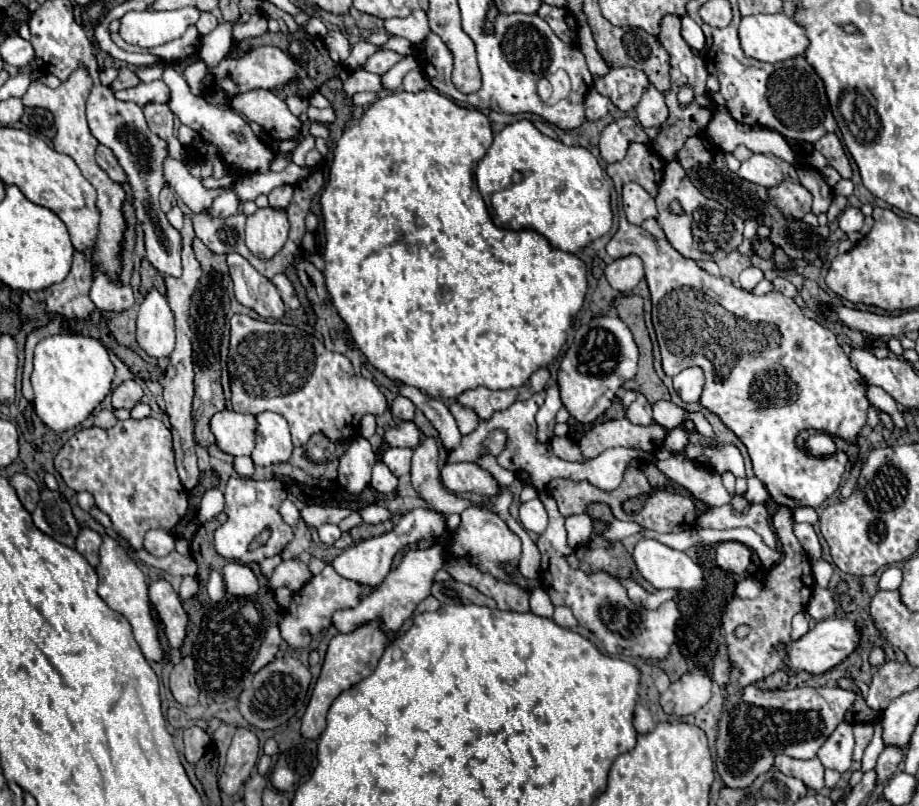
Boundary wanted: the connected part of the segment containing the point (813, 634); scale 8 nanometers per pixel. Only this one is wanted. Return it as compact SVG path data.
M823 619L805 637L787 645L787 665L797 671L807 671L813 675L827 673L845 661L861 643L861 627L851 619Z

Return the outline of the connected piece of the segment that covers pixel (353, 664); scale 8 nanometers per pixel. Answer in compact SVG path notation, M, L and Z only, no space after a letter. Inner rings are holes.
M377 623L363 625L349 635L339 633L331 639L325 661L323 661L321 675L315 683L311 701L309 701L307 711L301 719L301 735L305 739L317 739L325 731L325 717L327 717L327 711L329 711L331 703L339 697L339 693L343 693L345 689L353 687L357 681L363 681L365 677L369 677L373 673L373 669L377 667L377 663L379 663L379 659L385 651L385 643L387 643L387 635L379 629Z

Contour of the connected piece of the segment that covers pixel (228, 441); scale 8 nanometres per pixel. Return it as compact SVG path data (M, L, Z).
M235 411L215 413L211 419L211 431L217 439L217 445L229 455L251 455L253 441L257 437L257 417Z

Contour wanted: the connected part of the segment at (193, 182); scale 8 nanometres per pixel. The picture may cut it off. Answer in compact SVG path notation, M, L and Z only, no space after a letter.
M167 157L163 161L163 175L167 185L175 189L175 193L193 213L205 213L211 201L217 197L217 193L221 193L221 189L215 189L215 191L205 189L201 181L187 171L185 161L177 161L173 157Z

